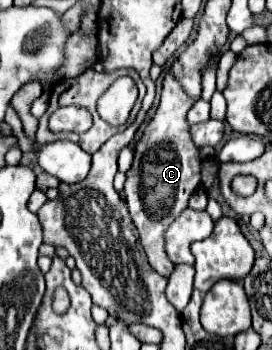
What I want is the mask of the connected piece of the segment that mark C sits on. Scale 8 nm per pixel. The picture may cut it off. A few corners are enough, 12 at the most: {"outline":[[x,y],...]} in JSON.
{"outline":[[168,73],[124,199],[152,269],[200,183],[192,103]]}

